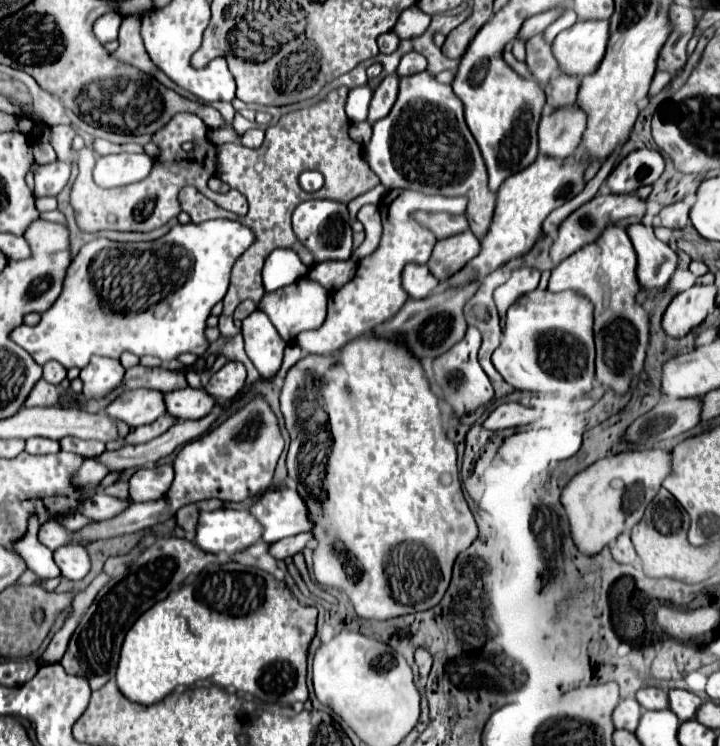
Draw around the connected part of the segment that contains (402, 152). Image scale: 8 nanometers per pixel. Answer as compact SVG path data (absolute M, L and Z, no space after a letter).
M419 72L413 76L401 78L399 96L397 96L397 102L393 104L391 112L373 124L373 136L369 140L367 158L371 162L371 170L379 176L381 184L387 190L389 188L409 188L409 190L417 190L423 194L465 196L469 200L467 210L465 210L469 230L477 238L481 238L487 232L489 220L493 216L495 194L487 188L485 162L481 158L475 138L471 136L471 132L465 124L461 100L453 94L451 86L437 82L429 72Z

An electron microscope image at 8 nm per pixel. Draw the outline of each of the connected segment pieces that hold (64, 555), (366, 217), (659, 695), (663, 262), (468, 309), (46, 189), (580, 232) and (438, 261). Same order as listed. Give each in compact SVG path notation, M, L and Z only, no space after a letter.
M69 544L69 546L57 548L53 552L53 560L59 566L61 574L65 578L69 578L69 580L81 580L91 568L87 552L81 546L77 546L77 544Z
M371 204L363 206L363 208L357 212L357 220L365 226L367 238L365 238L365 242L353 252L351 258L353 258L355 262L359 262L361 258L369 256L369 254L377 248L379 238L381 238L381 216L379 216L379 212L377 212L377 206L371 206Z
M641 688L641 690L637 690L635 698L641 704L641 708L645 708L645 710L663 710L669 704L667 694L661 692L659 688Z
M629 224L625 232L637 252L639 284L645 286L647 292L651 292L653 288L661 290L677 270L677 254L665 242L655 238L651 226Z
M495 270L493 274L485 276L481 280L477 292L467 300L465 310L463 310L467 324L469 326L475 326L481 332L481 336L483 336L479 364L483 366L483 370L487 372L487 376L491 378L493 384L501 384L503 382L501 374L491 364L491 354L499 346L499 340L501 340L499 316L497 316L495 302L493 302L493 290L499 284L503 284L505 280L507 280L507 276L501 270Z
M55 162L55 164L39 164L35 170L35 196L51 196L63 190L69 180L71 164Z
M607 194L607 196L595 196L593 200L589 200L587 204L579 206L573 214L569 214L557 232L557 238L553 240L553 246L549 250L549 258L553 264L559 264L561 260L565 260L567 256L571 256L573 252L577 252L581 246L591 244L593 240L597 240L597 236L603 232L605 226L615 224L623 218L631 216L631 222L639 222L641 216L645 214L645 200L641 200L635 194Z
M467 230L457 236L437 240L427 262L427 268L439 282L445 282L449 276L461 270L473 256L477 256L477 252L479 240Z

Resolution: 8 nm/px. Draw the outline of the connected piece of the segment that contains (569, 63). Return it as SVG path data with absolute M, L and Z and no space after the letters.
M607 20L575 22L565 32L559 32L551 44L551 52L559 64L559 72L577 78L595 72L605 56L607 40Z

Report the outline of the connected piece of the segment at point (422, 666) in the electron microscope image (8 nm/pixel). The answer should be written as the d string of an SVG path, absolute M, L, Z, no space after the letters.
M417 648L415 650L415 662L419 666L419 674L421 674L421 680L427 678L429 670L431 670L431 654L425 650L425 648Z

